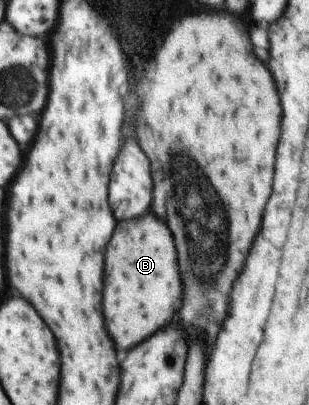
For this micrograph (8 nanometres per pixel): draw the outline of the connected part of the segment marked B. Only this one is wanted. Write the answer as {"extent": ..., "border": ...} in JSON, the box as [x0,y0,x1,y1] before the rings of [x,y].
{"extent":[103,212,183,362],"border":[[[147,212],[147,216],[139,216],[139,220],[117,222],[105,250],[103,282],[105,324],[115,342],[117,358],[123,362],[129,348],[167,326],[181,308],[183,282],[179,276],[175,242],[167,224],[151,212]]]}

